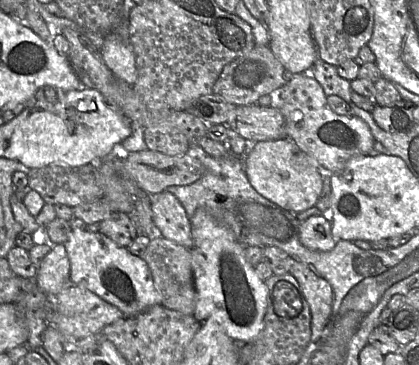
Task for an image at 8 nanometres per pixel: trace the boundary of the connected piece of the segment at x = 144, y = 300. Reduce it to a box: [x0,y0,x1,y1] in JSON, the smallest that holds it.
[65,228,161,317]

